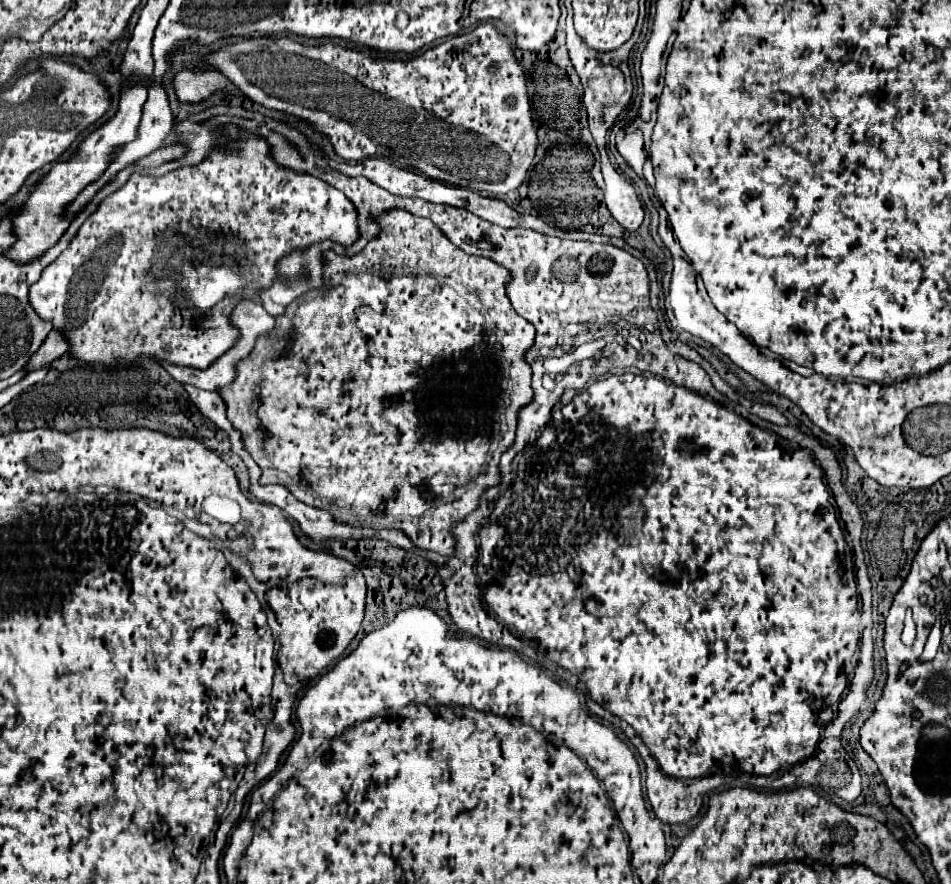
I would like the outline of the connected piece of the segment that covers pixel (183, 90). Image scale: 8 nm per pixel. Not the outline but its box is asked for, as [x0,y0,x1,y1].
[175,71,237,103]

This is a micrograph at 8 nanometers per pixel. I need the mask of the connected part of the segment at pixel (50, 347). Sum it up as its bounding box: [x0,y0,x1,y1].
[25,331,67,373]

